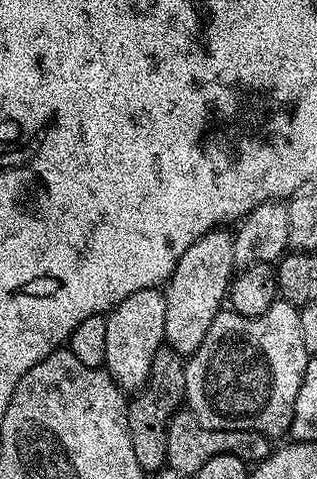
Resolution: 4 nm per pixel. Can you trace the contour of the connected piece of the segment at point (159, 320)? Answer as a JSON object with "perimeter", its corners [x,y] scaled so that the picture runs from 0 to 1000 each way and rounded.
{"perimeter":[[[505,601],[426,608],[356,639],[331,662],[338,674],[338,741],[328,768],[356,785],[356,797],[388,816],[438,816],[476,775],[489,733],[514,727],[527,633]]]}

